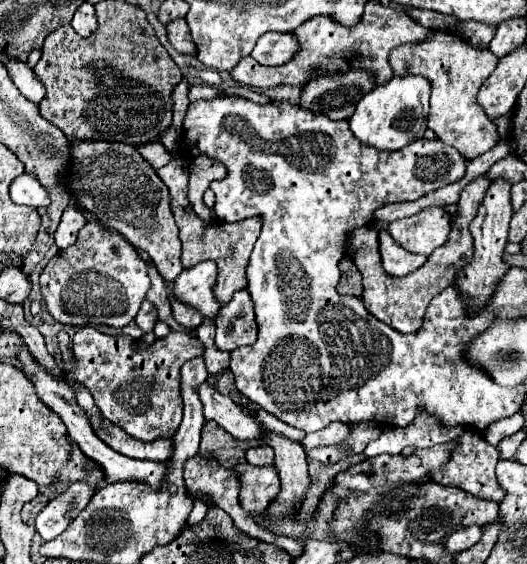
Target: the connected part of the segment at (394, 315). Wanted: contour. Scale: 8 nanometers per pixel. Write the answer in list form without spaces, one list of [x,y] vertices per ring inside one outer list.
[[[487,174],[477,176],[473,182],[469,182],[461,194],[459,194],[459,216],[453,220],[451,226],[451,234],[447,244],[443,244],[441,248],[437,248],[425,268],[419,268],[417,272],[403,276],[403,278],[395,278],[389,276],[383,266],[381,266],[381,254],[379,254],[379,240],[377,240],[377,228],[373,224],[367,224],[363,228],[357,228],[349,234],[349,248],[345,250],[345,256],[349,256],[355,266],[359,268],[361,276],[363,276],[363,294],[361,300],[365,304],[365,308],[381,322],[389,324],[391,328],[403,332],[403,334],[411,334],[417,332],[423,324],[425,312],[429,303],[439,292],[443,292],[447,286],[453,284],[455,280],[455,272],[459,272],[465,264],[469,264],[471,256],[473,256],[473,238],[469,236],[469,220],[473,220],[473,216],[477,214],[477,208],[489,188],[489,178]]]

